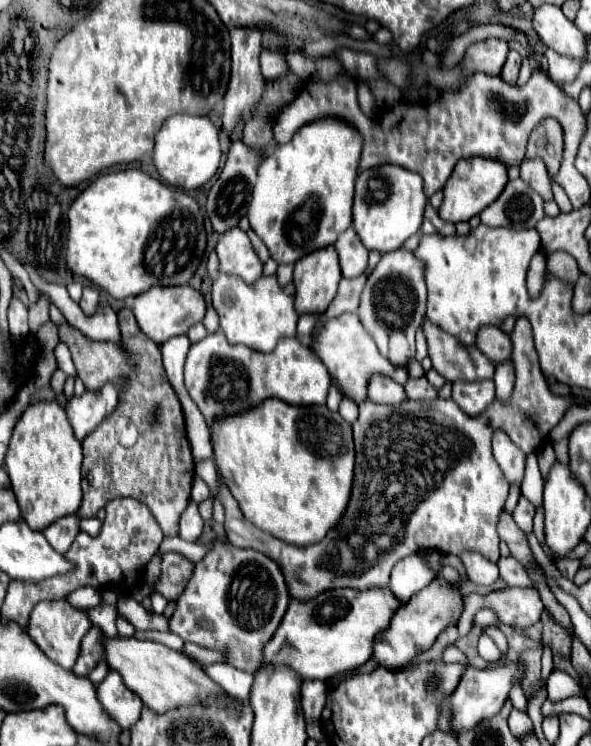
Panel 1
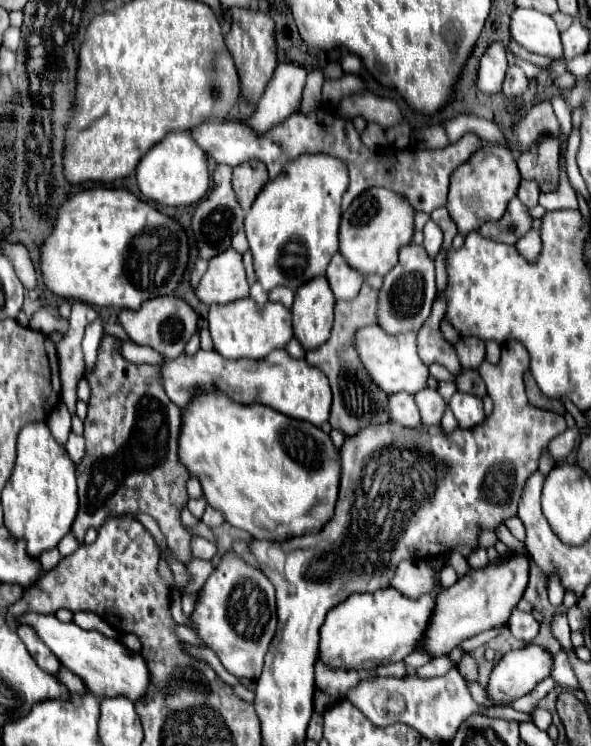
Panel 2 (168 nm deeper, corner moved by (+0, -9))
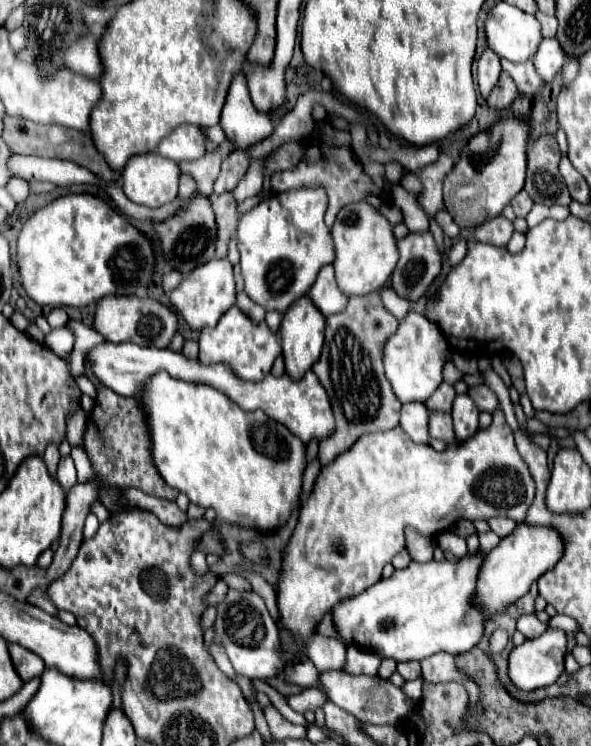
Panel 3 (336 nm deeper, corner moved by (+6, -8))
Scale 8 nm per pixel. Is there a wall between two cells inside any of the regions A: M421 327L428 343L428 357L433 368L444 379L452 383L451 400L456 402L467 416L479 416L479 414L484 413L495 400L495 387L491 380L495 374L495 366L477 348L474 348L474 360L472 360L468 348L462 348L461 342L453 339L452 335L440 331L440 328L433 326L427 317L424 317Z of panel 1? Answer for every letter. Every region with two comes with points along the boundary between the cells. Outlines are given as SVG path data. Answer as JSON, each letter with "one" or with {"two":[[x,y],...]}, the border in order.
{"A":{"two":[[490,380],[481,379],[467,382],[457,379],[452,383]]}}

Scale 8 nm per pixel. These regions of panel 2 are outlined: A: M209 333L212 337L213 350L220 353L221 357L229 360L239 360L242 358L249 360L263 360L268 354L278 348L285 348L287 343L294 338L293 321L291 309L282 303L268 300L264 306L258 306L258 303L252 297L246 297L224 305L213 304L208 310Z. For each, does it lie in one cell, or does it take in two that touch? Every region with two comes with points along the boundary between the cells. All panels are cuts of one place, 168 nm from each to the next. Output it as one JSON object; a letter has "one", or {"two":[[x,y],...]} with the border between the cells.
{"A":"one"}

